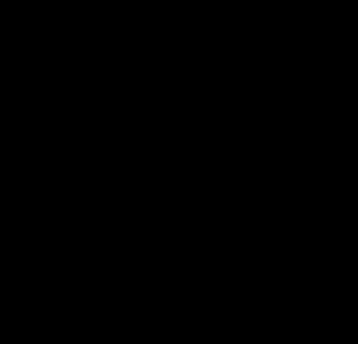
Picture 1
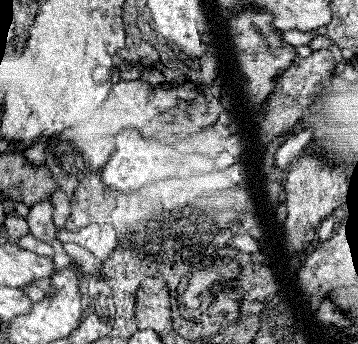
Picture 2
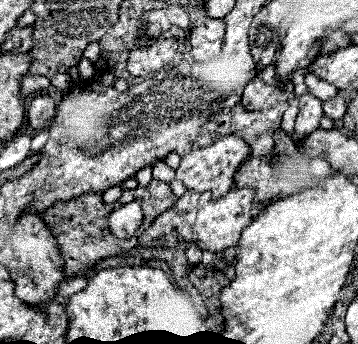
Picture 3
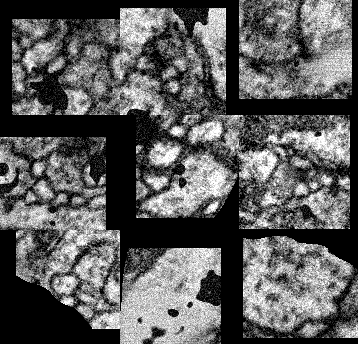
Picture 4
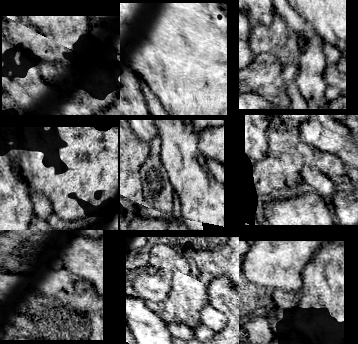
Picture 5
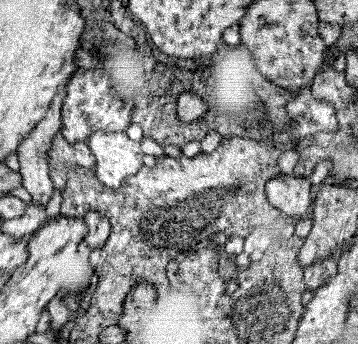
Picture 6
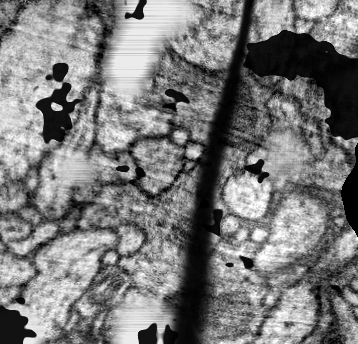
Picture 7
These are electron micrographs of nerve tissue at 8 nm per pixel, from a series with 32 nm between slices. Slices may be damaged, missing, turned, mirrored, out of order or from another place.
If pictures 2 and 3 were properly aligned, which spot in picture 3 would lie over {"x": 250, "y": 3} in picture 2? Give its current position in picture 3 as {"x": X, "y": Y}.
{"x": 34, "y": 303}

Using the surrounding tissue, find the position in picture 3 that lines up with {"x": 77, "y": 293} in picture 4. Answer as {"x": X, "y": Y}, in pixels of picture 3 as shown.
{"x": 208, "y": 3}

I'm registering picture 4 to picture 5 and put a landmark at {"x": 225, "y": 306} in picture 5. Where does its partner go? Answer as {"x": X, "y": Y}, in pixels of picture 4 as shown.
{"x": 57, "y": 267}

